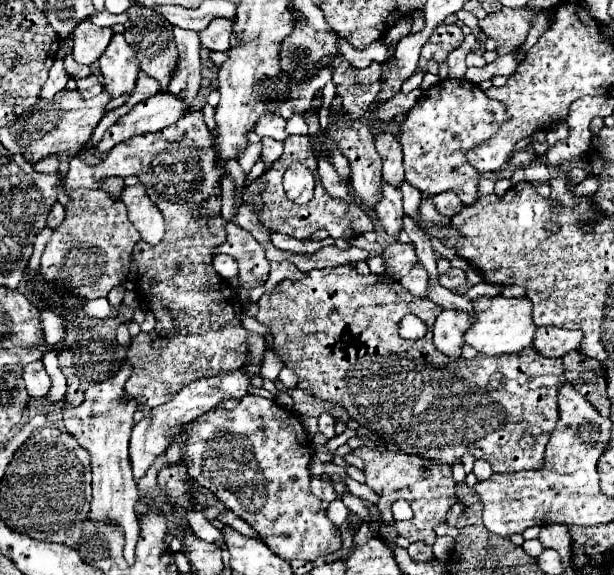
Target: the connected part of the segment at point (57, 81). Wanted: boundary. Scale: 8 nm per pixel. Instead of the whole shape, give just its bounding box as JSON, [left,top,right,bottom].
[41,60,69,100]

